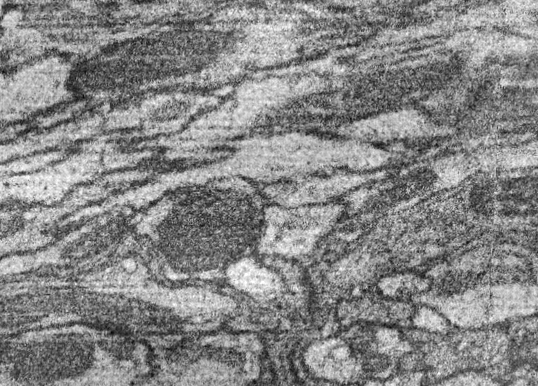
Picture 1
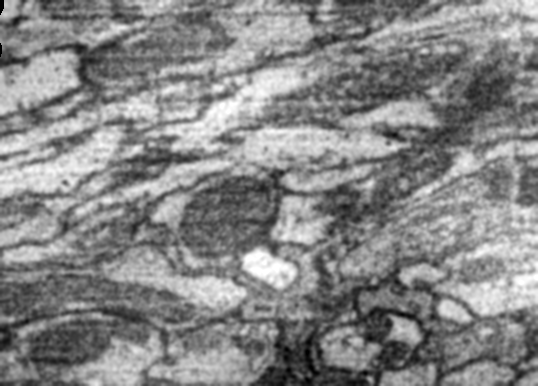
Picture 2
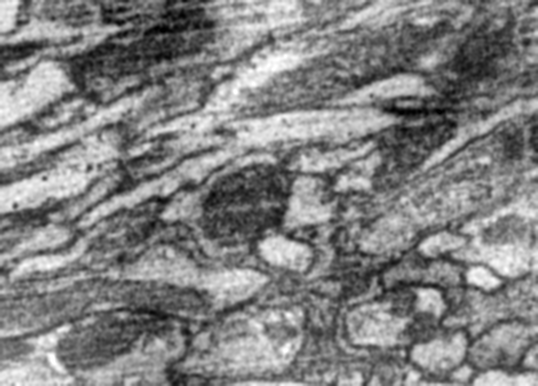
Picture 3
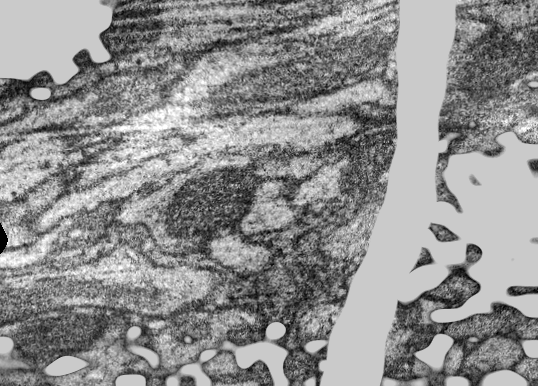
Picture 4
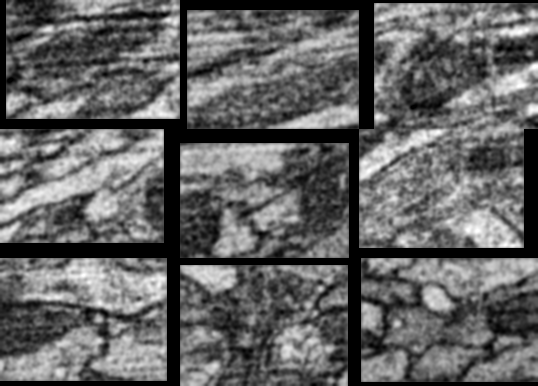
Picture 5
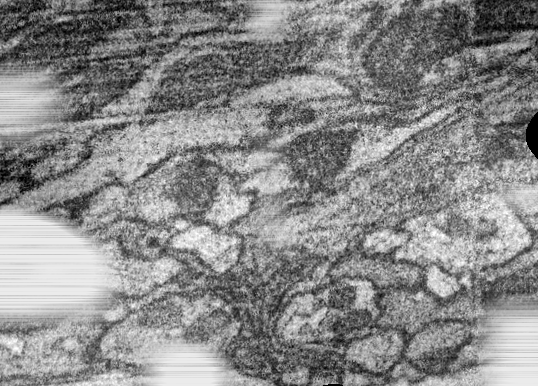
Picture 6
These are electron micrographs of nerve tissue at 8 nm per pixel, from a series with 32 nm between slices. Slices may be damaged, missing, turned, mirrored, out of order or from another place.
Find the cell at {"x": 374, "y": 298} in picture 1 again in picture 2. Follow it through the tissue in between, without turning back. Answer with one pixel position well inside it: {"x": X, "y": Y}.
{"x": 390, "y": 296}

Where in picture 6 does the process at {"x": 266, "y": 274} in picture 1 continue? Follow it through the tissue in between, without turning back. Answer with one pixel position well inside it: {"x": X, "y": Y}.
{"x": 220, "y": 251}

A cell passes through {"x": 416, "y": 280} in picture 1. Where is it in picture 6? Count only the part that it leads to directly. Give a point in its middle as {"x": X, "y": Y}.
{"x": 381, "y": 241}

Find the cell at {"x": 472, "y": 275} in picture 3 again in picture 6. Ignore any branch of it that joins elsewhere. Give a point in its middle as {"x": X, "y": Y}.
{"x": 444, "y": 286}

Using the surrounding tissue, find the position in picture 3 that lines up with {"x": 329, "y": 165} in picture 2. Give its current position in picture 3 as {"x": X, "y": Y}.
{"x": 339, "y": 142}

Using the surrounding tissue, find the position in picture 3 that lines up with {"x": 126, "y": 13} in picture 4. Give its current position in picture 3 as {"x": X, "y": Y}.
{"x": 169, "y": 18}

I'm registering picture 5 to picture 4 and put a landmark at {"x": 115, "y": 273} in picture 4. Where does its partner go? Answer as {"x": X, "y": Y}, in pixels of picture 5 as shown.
{"x": 86, "y": 272}

